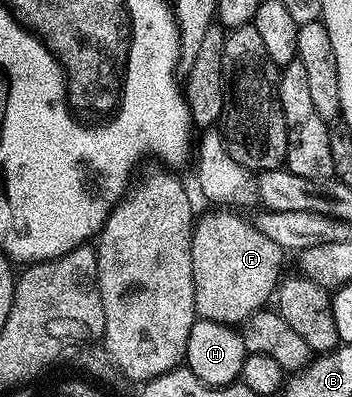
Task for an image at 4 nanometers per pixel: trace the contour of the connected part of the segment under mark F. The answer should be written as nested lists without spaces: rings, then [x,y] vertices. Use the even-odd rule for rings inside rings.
[[[210,209],[207,215],[199,214],[192,237],[192,281],[194,282],[194,310],[197,318],[211,319],[217,323],[241,325],[252,313],[263,310],[266,303],[275,298],[283,278],[282,258],[284,252],[276,241],[260,233],[257,222],[245,219],[245,214],[234,209]]]

